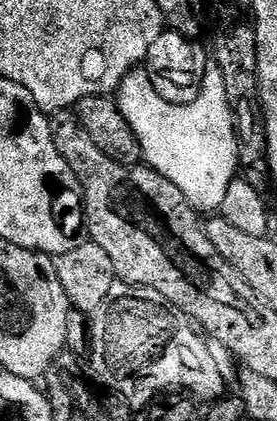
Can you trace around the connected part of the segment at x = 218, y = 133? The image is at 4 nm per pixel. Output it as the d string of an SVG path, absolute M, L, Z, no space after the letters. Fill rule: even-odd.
M135 68L128 71L119 84L116 101L140 140L145 165L172 180L186 199L194 203L195 210L221 211L228 184L232 184L240 170L236 115L222 71L207 69L206 81L196 100L169 102L155 88L150 71Z

